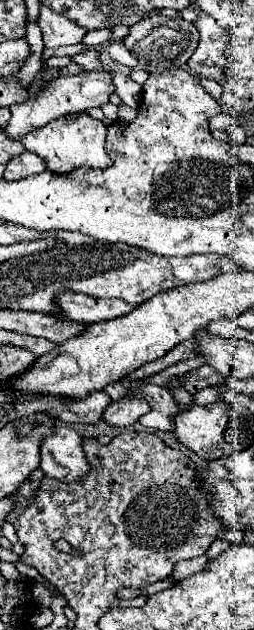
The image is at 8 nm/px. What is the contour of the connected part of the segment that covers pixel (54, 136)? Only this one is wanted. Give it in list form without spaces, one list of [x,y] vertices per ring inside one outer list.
[[[78,114],[76,118],[58,118],[48,126],[32,130],[24,136],[22,144],[26,150],[44,158],[48,172],[52,174],[70,174],[76,168],[106,168],[112,166],[110,156],[104,150],[106,140],[106,126],[94,120],[90,114]]]

